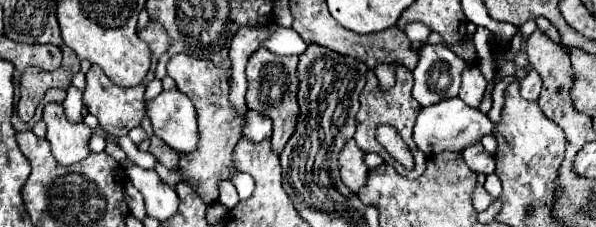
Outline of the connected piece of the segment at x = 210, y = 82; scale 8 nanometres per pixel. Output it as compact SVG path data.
M174 55L168 63L168 75L176 81L176 87L194 103L198 113L198 147L196 151L184 155L186 159L178 161L180 181L194 187L196 195L210 205L218 199L218 181L230 179L230 173L236 171L232 167L232 151L238 139L242 137L244 117L236 115L228 105L228 89L230 89L230 71L220 71L214 63L204 59L194 59L188 55Z

